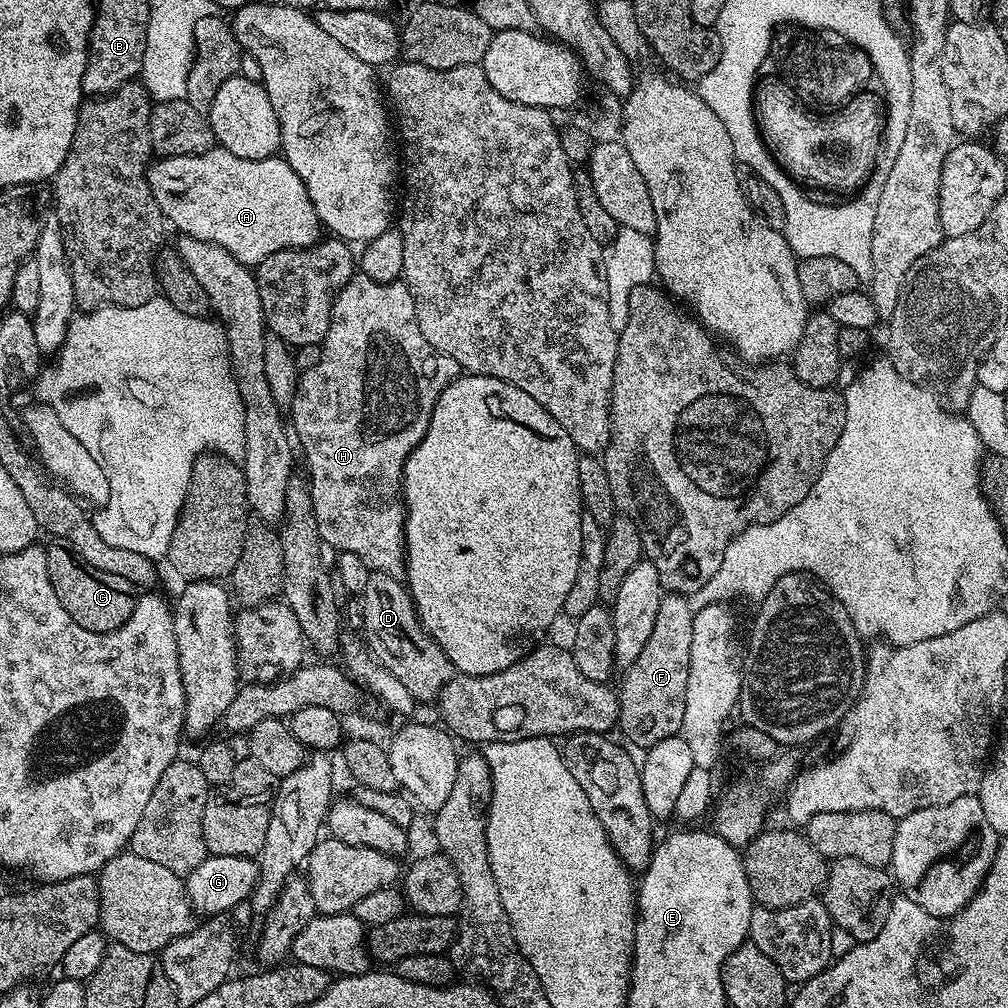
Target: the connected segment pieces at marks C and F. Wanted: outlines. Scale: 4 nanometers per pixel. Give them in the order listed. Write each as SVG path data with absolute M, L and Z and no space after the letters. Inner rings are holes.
M52 542L47 549L46 566L50 570L50 582L66 614L70 614L78 626L91 632L119 632L130 614L134 614L138 599L137 585L126 578L118 578L118 574L110 574L107 567L86 562L82 554L74 554L74 550L66 544Z
M661 595L660 605L658 606L658 618L654 618L654 630L650 630L650 639L646 641L646 646L642 650L642 654L638 654L638 658L635 660L635 662L631 664L631 666L629 666L629 668L627 668L623 673L624 681L622 681L621 684L618 684L618 695L620 697L620 722L618 725L619 731L624 731L623 737L625 739L642 746L643 748L650 749L654 747L654 745L657 745L658 742L660 742L663 738L677 735L683 726L683 715L686 711L686 688L690 677L690 641L693 639L693 613L694 609L687 595Z

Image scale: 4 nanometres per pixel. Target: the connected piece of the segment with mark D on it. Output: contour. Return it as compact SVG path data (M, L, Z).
M369 571L362 600L364 600L365 636L363 636L363 639L366 641L368 652L372 654L377 663L398 678L403 686L406 686L406 690L409 691L416 702L422 702L422 700L439 701L440 692L446 686L446 682L452 680L454 669L444 651L432 641L431 636L421 626L416 608L412 604L412 596L409 595L407 587L397 577L390 574Z

